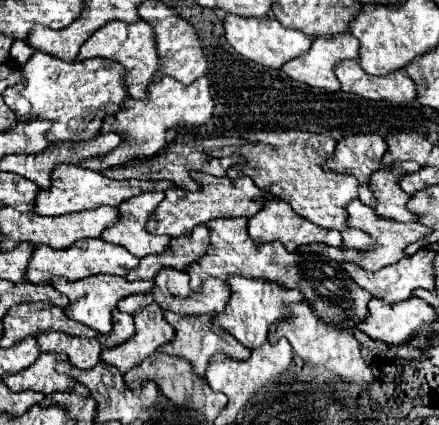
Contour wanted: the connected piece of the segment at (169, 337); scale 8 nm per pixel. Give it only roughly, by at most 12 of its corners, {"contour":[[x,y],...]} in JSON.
{"contour":[[160,306],[136,312],[136,336],[100,354],[122,374],[142,364],[176,330]]}

